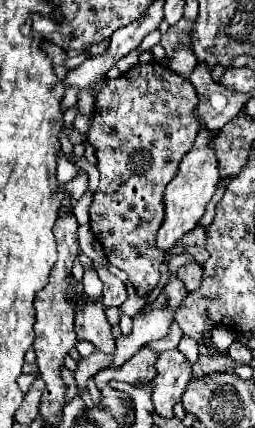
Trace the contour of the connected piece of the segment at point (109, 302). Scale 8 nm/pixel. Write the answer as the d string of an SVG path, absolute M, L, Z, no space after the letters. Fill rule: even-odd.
M95 262L92 263L92 267L95 271L98 270L98 276L100 276L103 283L102 296L104 296L104 304L106 306L120 306L128 298L126 284L118 280L113 274L110 274L106 268L96 266Z

